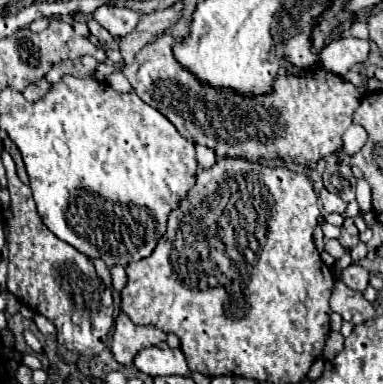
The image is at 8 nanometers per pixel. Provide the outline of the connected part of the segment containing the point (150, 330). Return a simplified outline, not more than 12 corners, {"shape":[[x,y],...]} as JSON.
{"shape":[[120,314],[112,356],[132,366],[134,356],[166,340],[154,326],[136,326]]}

